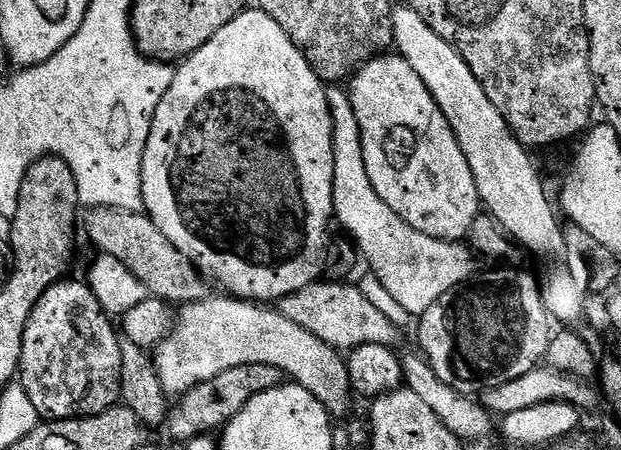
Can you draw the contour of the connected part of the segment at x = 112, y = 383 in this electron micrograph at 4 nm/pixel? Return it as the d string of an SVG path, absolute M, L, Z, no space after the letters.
M65 280L50 287L33 308L24 330L18 378L43 421L95 416L121 399L121 337L96 294L80 282Z

